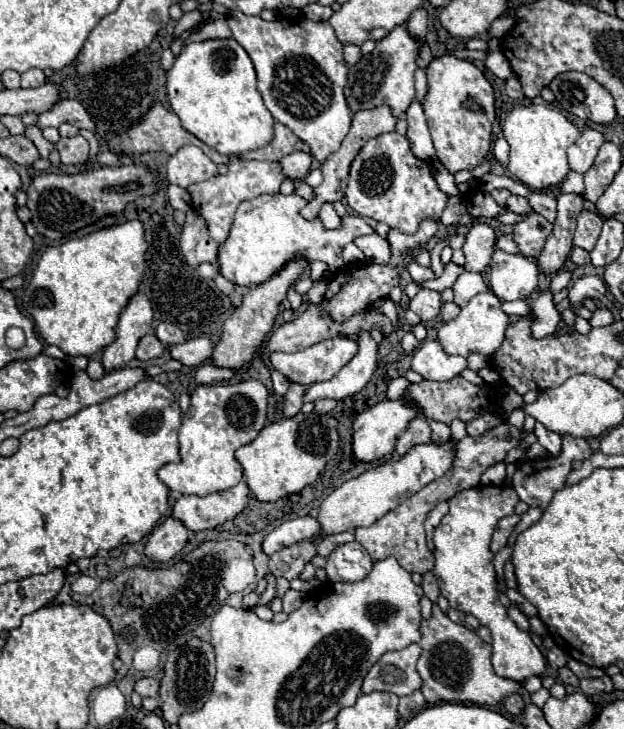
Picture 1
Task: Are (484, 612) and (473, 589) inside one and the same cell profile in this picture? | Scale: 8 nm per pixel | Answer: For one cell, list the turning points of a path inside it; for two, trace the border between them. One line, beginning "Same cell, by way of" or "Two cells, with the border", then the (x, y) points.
Same cell, by way of (480, 596)

